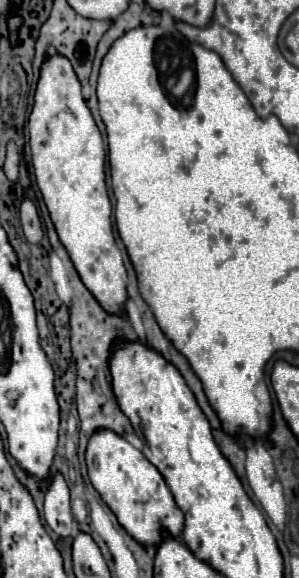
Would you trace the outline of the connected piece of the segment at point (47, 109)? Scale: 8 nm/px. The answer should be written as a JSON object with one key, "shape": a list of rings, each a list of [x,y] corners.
{"shape":[[[51,56],[41,66],[41,78],[37,82],[35,104],[29,116],[29,144],[33,152],[33,168],[35,180],[41,190],[43,202],[49,210],[49,216],[55,224],[57,236],[65,246],[79,278],[87,286],[87,290],[99,300],[101,308],[109,314],[125,314],[127,300],[127,272],[123,266],[121,250],[115,244],[113,228],[111,228],[111,200],[105,186],[105,148],[101,132],[87,108],[87,102],[81,96],[81,84],[63,56]]]}

